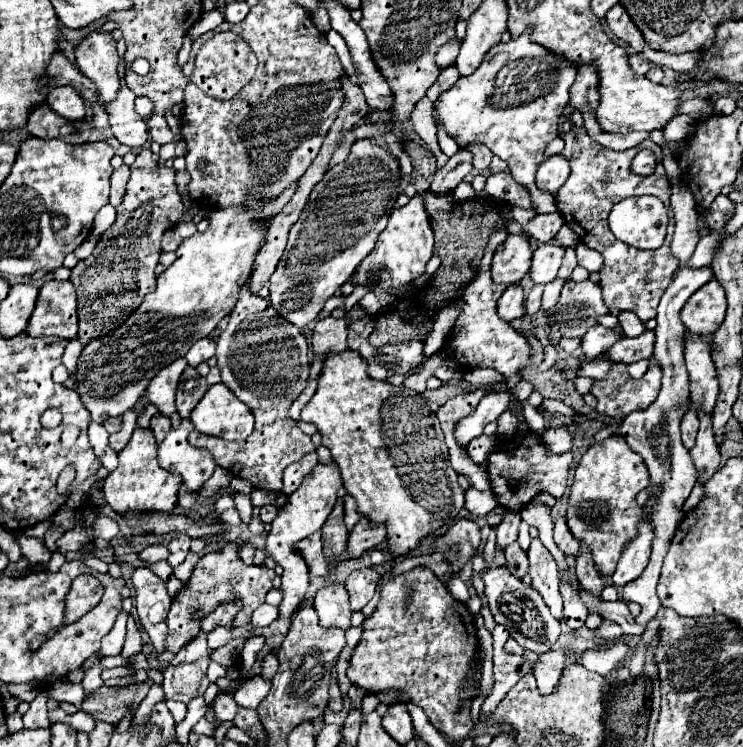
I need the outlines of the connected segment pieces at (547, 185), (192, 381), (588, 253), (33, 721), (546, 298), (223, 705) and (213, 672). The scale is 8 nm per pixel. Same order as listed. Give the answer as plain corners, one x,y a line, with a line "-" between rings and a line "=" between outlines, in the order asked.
560,154
548,156
536,170
536,186
542,192
550,192
556,194
558,188
566,182
566,176
570,174
568,168
568,160
=
188,366
178,382
178,392
176,392
176,410
180,416
190,416
192,408
202,400
206,394
208,384
206,380
198,374
194,366
=
582,242
576,246
576,256
578,256
578,264
584,266
588,272
600,272
600,268
604,264
604,258
596,250
588,248
=
42,691
30,703
29,710
22,716
25,729
49,728
51,726
48,719
47,700
46,692
=
556,278
556,280
552,280
550,284
544,286
544,296
542,296
542,308
544,310
550,310
556,304
556,300
560,296
562,284
564,284
564,280
562,278
=
224,690
224,692
218,692
218,696
214,698
214,704
212,704
218,720
232,720
236,716
236,710
238,710
238,704
234,702
234,692
232,690
=
210,662
206,676
210,683
215,683
218,678
226,677
228,673
228,667
220,666
216,662

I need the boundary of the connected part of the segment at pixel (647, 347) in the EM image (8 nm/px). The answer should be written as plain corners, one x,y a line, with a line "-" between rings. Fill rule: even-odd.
646,330
644,334
636,336
636,338
622,338
618,340
610,352
606,354
608,360
612,362
622,362
622,364
630,364
630,362
640,362
650,358
654,352
654,332

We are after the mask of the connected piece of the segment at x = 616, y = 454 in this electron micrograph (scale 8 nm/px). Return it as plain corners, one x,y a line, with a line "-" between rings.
610,436
590,446
580,458
570,490
566,522
574,538
586,540
594,554
600,574
612,574
622,552
622,544
636,536
636,524
642,516
636,494
648,484
648,468
642,458
630,450
622,436

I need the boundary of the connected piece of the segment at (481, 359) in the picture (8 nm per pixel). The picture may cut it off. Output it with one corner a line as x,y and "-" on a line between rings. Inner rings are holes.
478,272
478,276
468,284
462,300
466,302
464,312
458,316
446,348
450,350
450,358
464,368
496,368
506,378
506,386
514,388
522,376
520,370
532,360
532,346
526,336
514,330
508,322
500,320
496,314
496,302
500,294
506,290
504,284
494,284
490,272

